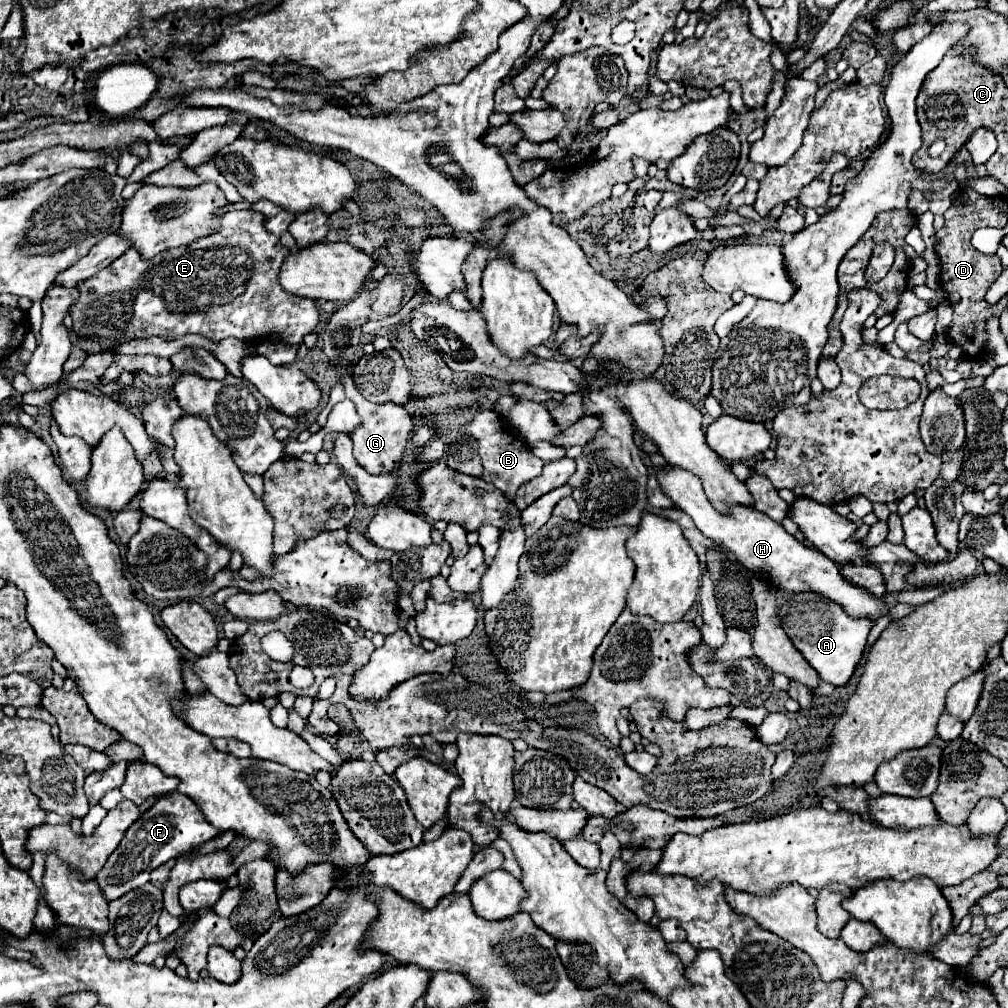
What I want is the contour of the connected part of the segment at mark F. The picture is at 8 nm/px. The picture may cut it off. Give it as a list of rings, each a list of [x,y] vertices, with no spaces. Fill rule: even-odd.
[[[175,791],[159,799],[139,821],[135,821],[127,829],[125,837],[121,839],[117,849],[109,855],[105,867],[97,873],[95,881],[101,885],[101,893],[105,893],[105,899],[115,901],[125,893],[143,887],[149,881],[149,873],[159,865],[179,857],[181,853],[193,847],[199,847],[201,843],[213,839],[215,835],[219,835],[219,831],[213,829],[209,821],[205,821],[197,805],[189,797]]]

